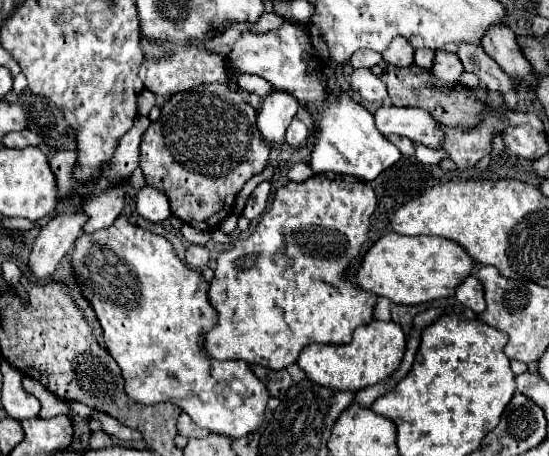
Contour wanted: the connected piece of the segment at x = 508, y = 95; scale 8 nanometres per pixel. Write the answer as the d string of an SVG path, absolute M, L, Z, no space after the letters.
M459 45L459 59L465 71L471 71L479 77L481 85L503 95L507 109L517 107L519 99L515 83L511 81L511 77L507 77L507 73L503 73L503 69L499 69L499 65L491 57L487 57L483 49L477 49L475 45Z

